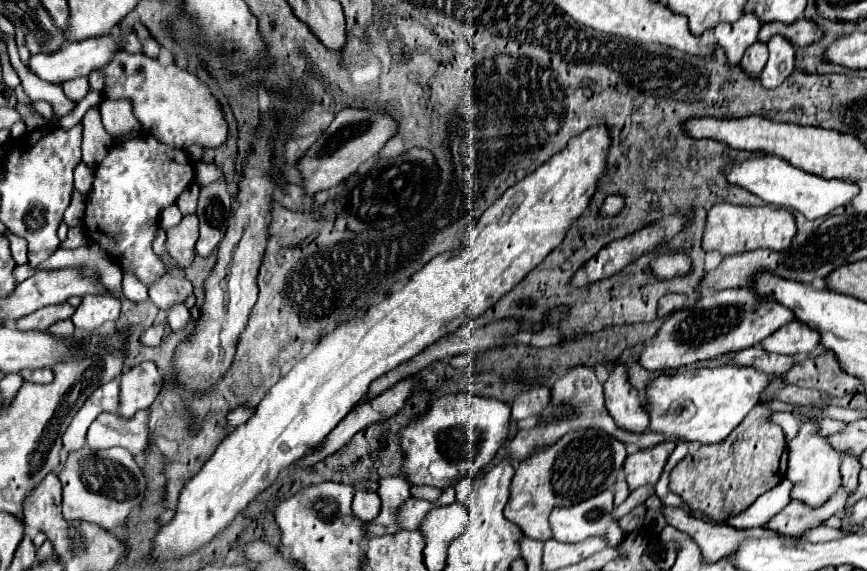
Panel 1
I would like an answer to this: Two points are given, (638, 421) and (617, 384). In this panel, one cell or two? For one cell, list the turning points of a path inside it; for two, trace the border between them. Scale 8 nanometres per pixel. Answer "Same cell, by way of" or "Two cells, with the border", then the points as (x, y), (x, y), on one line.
Same cell, by way of (625, 418)

